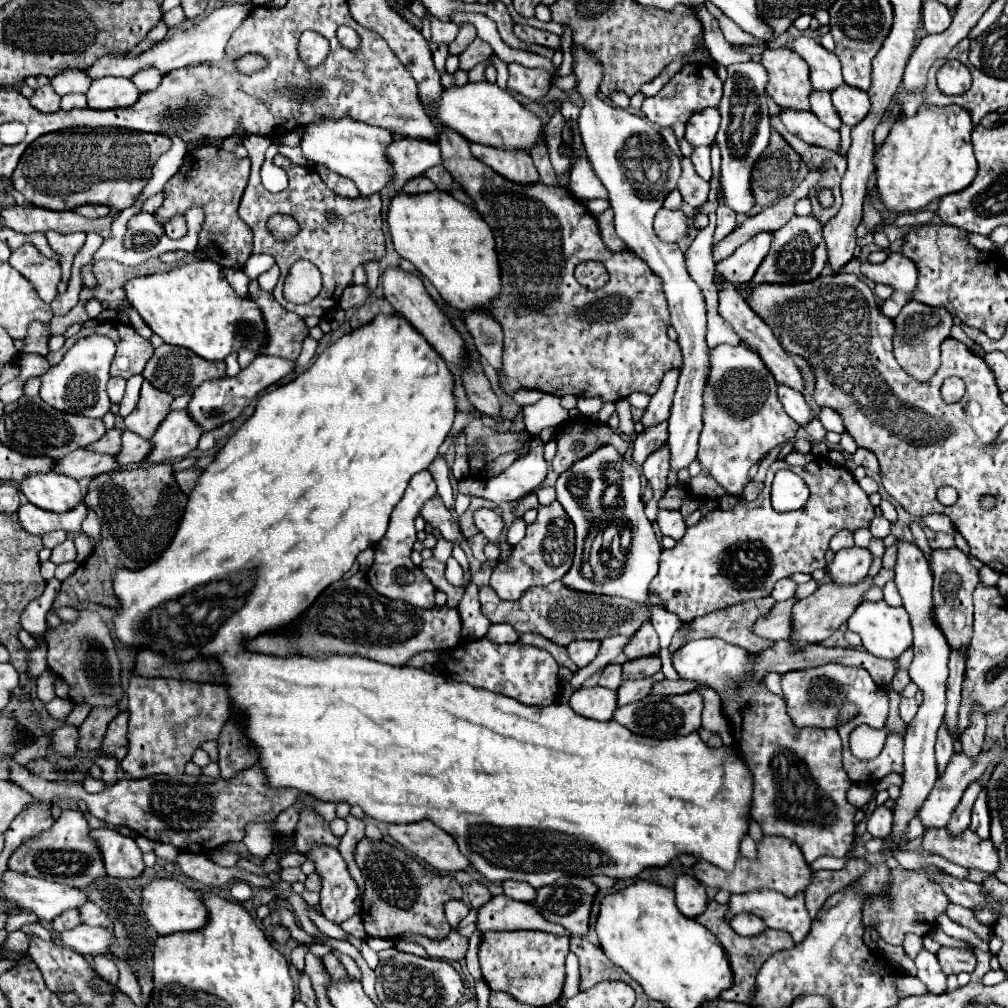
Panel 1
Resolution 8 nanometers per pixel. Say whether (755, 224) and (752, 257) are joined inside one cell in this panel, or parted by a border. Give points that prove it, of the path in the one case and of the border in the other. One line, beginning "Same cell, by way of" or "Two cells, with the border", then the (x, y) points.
Two cells, with the border (716, 263), (729, 258), (737, 248), (740, 248), (747, 240), (752, 239), (759, 232), (769, 231), (774, 233)

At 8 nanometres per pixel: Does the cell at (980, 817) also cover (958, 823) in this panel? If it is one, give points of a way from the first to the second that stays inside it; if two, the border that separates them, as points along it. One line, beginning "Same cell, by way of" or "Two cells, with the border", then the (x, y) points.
Two cells, with the border (969, 829), (970, 817), (972, 814), (972, 809), (975, 800), (979, 797), (979, 794), (982, 791), (984, 791)

